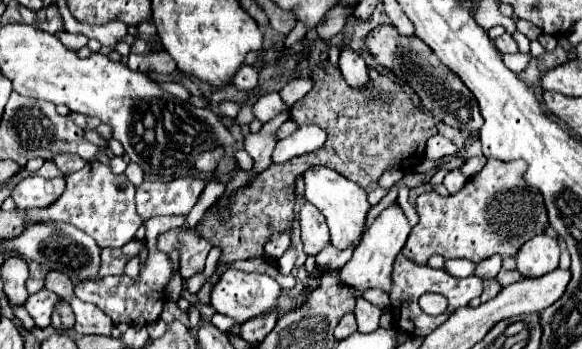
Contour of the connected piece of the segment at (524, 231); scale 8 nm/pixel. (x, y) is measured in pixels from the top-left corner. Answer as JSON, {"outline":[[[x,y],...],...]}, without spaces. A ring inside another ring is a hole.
{"outline":[[[488,159],[480,173],[468,179],[466,187],[458,191],[456,195],[442,197],[436,191],[422,193],[416,199],[416,211],[418,211],[418,225],[412,229],[402,253],[414,261],[416,265],[426,265],[432,255],[444,255],[446,259],[470,259],[474,263],[480,263],[496,253],[514,257],[516,251],[524,241],[528,241],[532,235],[538,235],[548,225],[548,215],[544,211],[544,203],[540,199],[538,191],[532,191],[520,175],[524,173],[524,163],[500,163],[498,159]]]}

